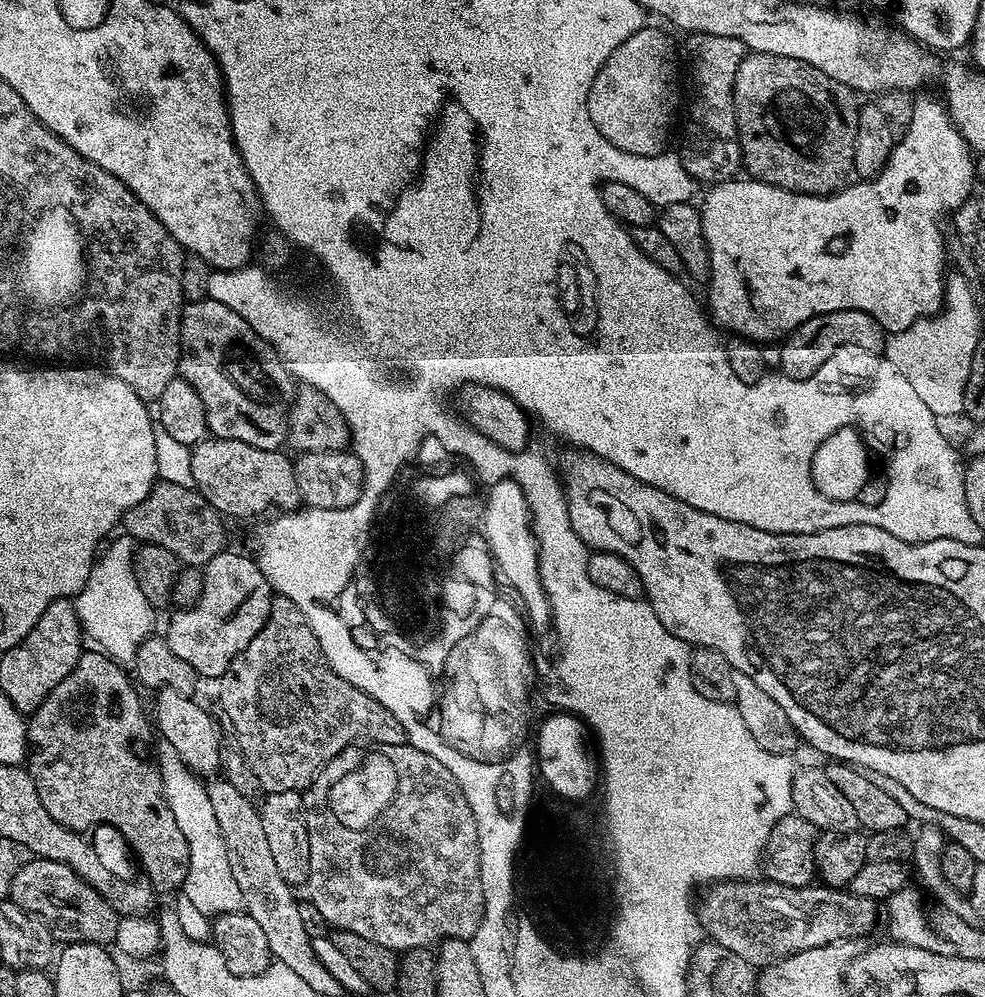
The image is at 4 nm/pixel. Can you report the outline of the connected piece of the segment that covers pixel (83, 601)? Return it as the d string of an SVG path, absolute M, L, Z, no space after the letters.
M120 534L111 543L99 553L96 563L90 570L90 578L86 578L86 586L82 586L82 590L74 598L74 603L83 635L87 639L89 636L96 643L93 645L113 660L132 662L135 661L141 642L153 635L154 609L146 594L142 594L138 578L134 578L132 537Z

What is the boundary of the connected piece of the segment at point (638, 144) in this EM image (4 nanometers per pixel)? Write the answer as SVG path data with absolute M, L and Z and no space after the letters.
M645 26L603 63L588 91L587 110L595 128L612 145L635 156L658 156L665 151L676 96L675 58L669 36Z

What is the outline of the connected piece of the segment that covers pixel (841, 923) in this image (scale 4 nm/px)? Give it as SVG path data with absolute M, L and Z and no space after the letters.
M767 878L721 880L712 890L713 892L698 904L701 929L711 943L738 954L738 958L746 958L746 962L750 962L757 970L763 970L769 964L776 964L802 950L859 941L859 936L866 935L876 924L877 901L862 898L844 888L829 888L820 882L806 888L795 888L778 885Z

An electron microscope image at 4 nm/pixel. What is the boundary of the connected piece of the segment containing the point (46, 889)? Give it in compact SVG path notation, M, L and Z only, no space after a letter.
M30 858L14 874L14 882L8 895L12 903L26 910L37 918L52 932L52 937L65 945L102 944L111 945L118 934L121 916L95 892L81 876L74 874L70 866L53 860Z

